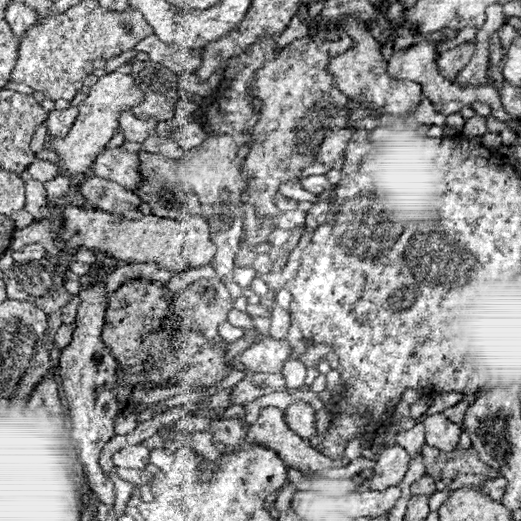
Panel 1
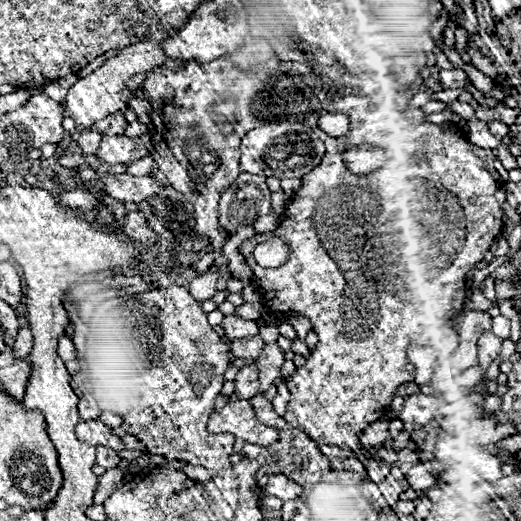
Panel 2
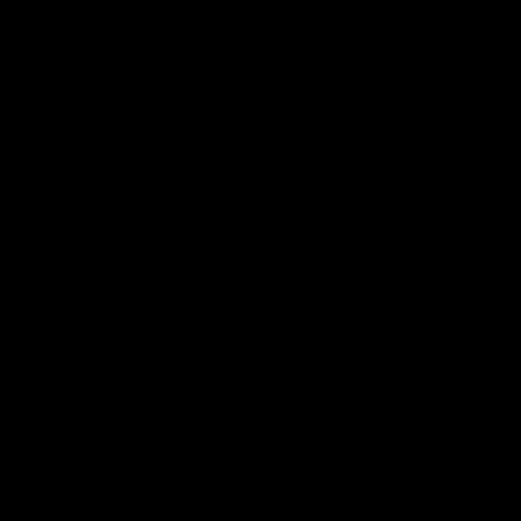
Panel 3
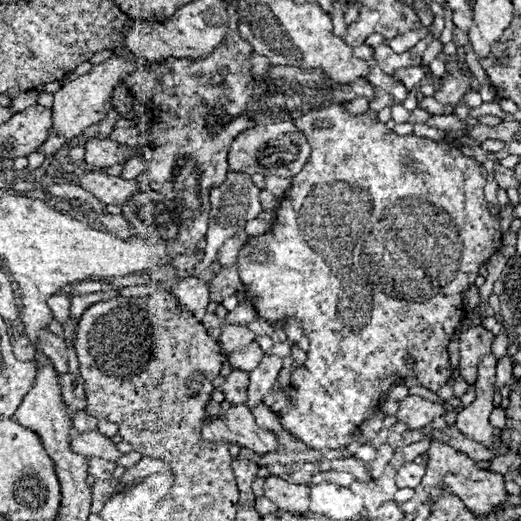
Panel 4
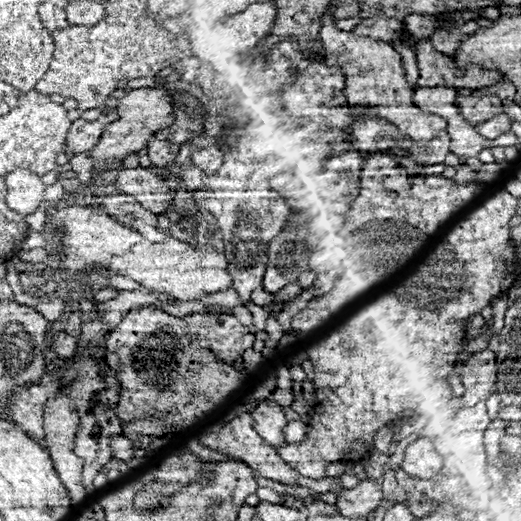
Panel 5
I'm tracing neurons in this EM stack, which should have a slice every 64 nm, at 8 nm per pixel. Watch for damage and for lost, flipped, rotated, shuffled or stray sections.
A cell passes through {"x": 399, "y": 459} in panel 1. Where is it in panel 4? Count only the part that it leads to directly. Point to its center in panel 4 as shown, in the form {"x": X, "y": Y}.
{"x": 359, "y": 468}

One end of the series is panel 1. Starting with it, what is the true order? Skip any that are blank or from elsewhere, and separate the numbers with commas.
1, 5, 4, 2

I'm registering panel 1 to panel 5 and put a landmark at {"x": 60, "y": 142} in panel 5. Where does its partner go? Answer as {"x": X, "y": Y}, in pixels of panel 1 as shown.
{"x": 37, "y": 135}

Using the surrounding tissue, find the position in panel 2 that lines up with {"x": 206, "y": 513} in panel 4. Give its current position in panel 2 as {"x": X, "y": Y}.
{"x": 209, "y": 509}

